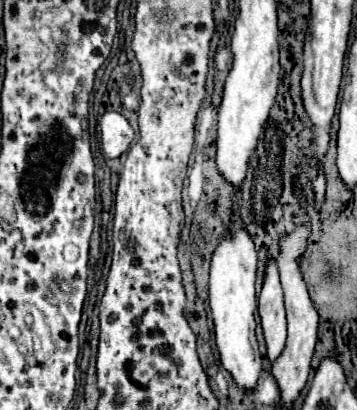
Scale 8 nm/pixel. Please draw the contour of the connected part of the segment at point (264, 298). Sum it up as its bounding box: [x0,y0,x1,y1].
[258,261,286,363]

